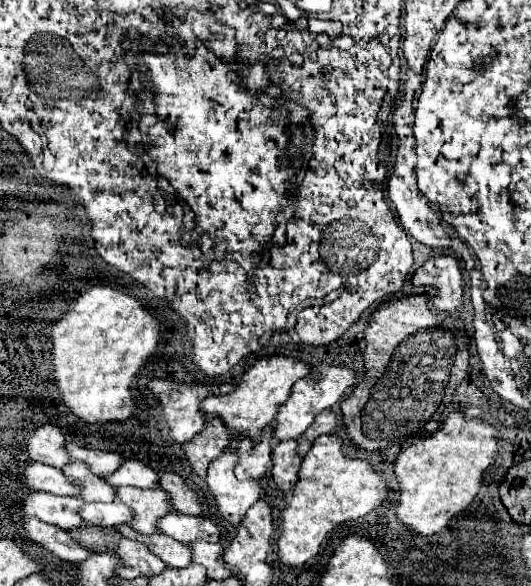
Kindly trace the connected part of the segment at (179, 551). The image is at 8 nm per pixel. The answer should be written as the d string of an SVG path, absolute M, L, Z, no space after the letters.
M128 524L116 526L116 530L122 532L126 538L134 538L134 540L144 542L154 554L158 554L172 568L186 568L192 562L192 558L190 558L190 546L184 546L182 542L178 542L178 540L174 540L174 538L162 534L162 532L144 536L144 534L132 532L132 528Z

